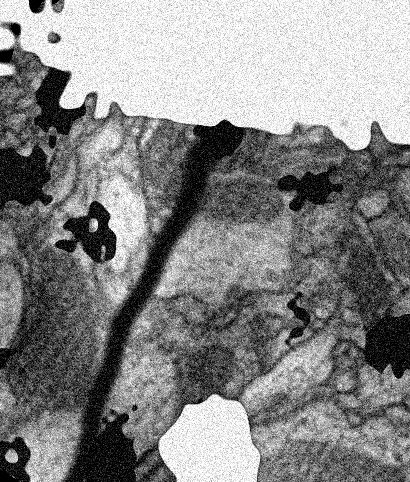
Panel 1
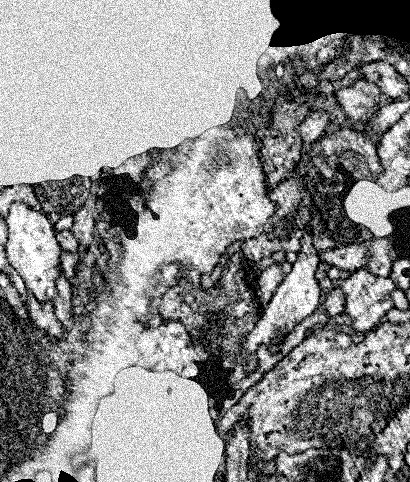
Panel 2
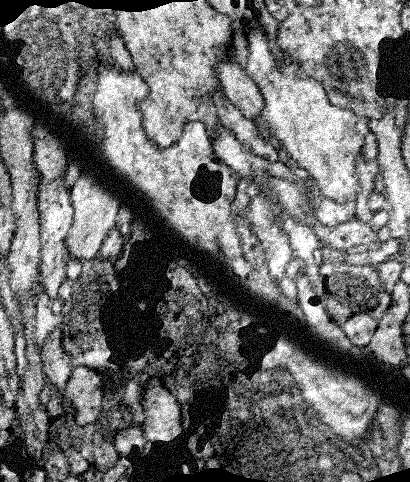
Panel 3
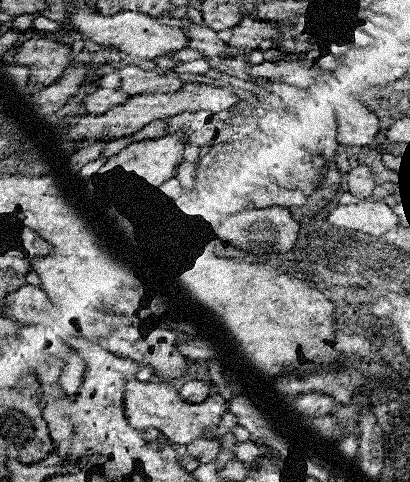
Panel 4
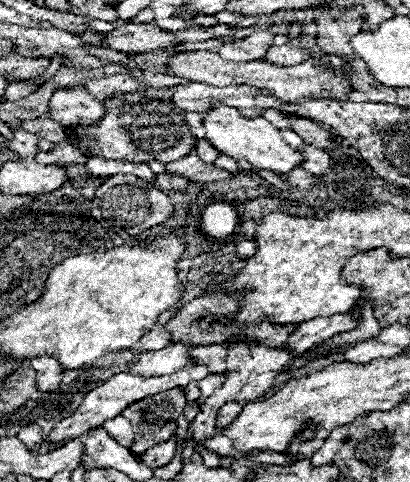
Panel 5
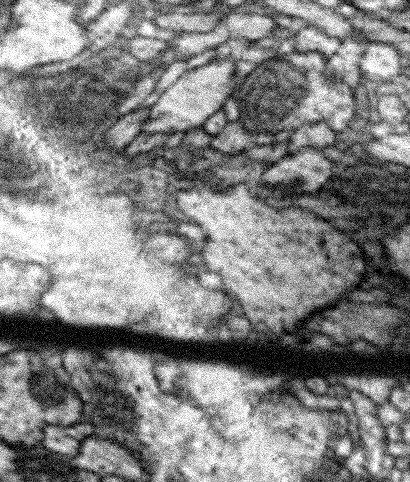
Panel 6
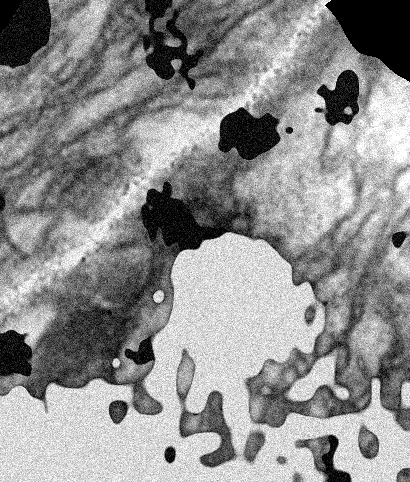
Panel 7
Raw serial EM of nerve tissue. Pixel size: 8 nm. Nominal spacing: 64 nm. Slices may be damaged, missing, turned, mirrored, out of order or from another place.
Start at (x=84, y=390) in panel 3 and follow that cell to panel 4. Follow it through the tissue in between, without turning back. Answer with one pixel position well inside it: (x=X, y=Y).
(x=319, y=134)

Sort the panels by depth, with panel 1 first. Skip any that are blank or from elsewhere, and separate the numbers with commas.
1, 2, 6, 4, 7, 5, 3

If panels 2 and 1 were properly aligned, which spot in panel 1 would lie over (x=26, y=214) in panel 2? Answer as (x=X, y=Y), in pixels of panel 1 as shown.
(x=125, y=192)

